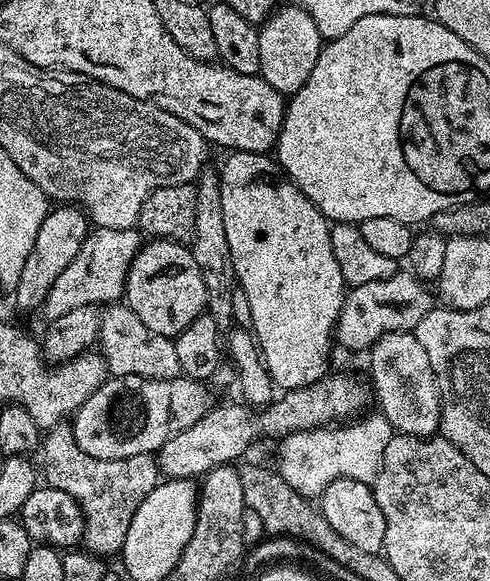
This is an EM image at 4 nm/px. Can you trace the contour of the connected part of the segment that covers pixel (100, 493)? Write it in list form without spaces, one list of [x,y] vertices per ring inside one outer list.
[[[66,423],[54,426],[45,434],[40,445],[41,453],[45,484],[70,495],[82,509],[84,531],[81,544],[85,552],[109,558],[121,554],[136,507],[140,507],[140,503],[144,503],[149,493],[160,484],[157,460],[148,453],[111,461],[84,455],[76,443],[73,428]]]

